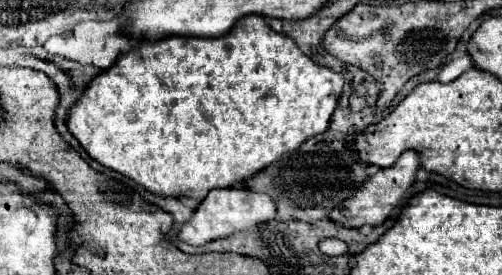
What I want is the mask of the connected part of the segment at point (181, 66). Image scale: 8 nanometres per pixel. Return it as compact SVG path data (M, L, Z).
M246 16L242 18L226 36L220 38L188 38L188 36L176 36L176 38L164 38L160 42L140 42L136 48L132 48L128 54L122 54L118 58L116 66L110 70L104 70L94 78L86 92L78 98L78 102L72 106L68 114L68 130L76 136L76 140L82 144L82 148L102 166L120 172L122 176L134 180L136 184L144 186L150 194L162 196L162 198L180 198L190 196L196 200L204 200L206 194L214 188L230 188L234 184L244 182L244 178L250 178L270 166L270 162L280 160L286 154L292 154L298 150L302 142L306 142L312 136L318 136L326 132L330 124L330 116L340 100L344 88L344 78L330 68L324 68L316 62L312 62L292 38L274 32L262 16Z

